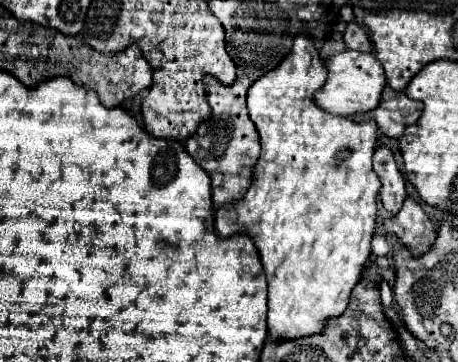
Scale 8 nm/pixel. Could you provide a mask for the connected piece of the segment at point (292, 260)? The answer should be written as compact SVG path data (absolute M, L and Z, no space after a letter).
M305 32L297 34L281 66L255 80L247 92L249 116L261 136L261 158L255 166L253 182L241 204L233 204L233 208L231 204L221 206L215 212L217 234L231 236L247 230L259 248L269 282L269 336L275 340L321 332L327 318L345 312L349 294L371 254L371 238L377 226L375 214L381 182L373 170L373 152L379 128L373 120L353 122L319 108L313 96L323 88L325 80L327 64L315 48L315 40Z

